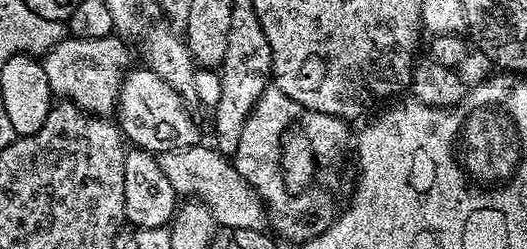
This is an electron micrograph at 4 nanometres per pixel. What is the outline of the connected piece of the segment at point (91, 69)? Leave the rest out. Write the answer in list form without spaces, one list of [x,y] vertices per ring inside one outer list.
[[[119,36],[64,37],[42,58],[53,95],[57,99],[74,103],[79,110],[84,110],[87,114],[111,115],[117,109],[120,100],[121,81],[126,71],[133,65],[132,54],[128,48],[129,43]]]

